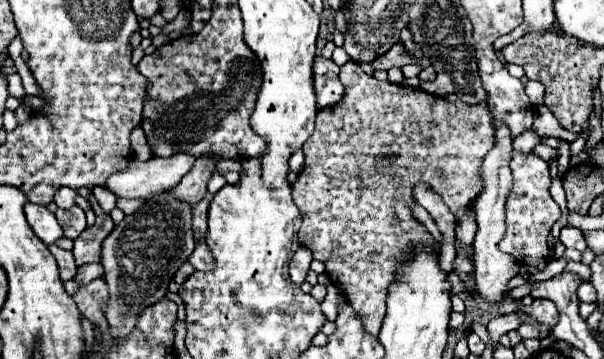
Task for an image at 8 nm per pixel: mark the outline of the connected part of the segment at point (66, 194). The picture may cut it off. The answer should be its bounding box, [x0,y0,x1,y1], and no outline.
[54,186,78,208]

